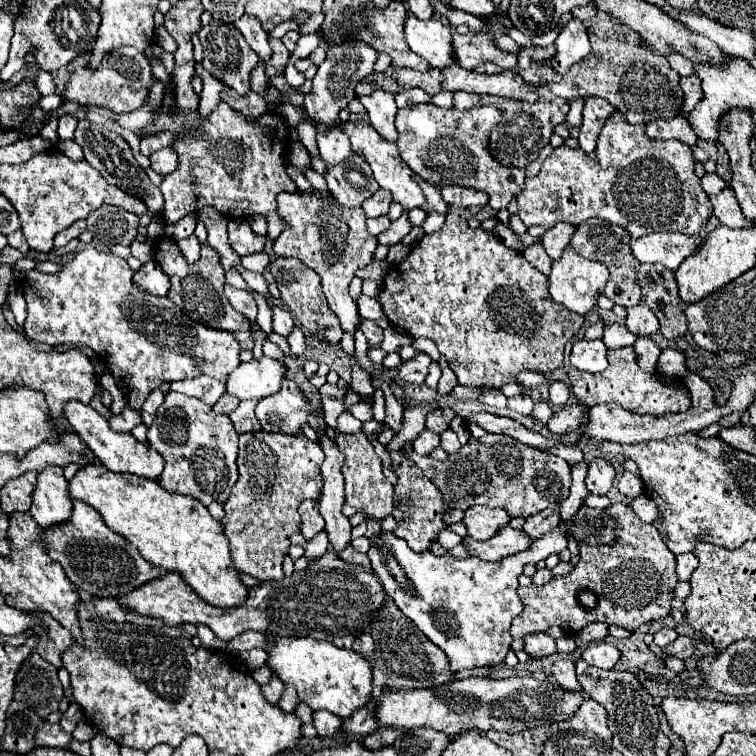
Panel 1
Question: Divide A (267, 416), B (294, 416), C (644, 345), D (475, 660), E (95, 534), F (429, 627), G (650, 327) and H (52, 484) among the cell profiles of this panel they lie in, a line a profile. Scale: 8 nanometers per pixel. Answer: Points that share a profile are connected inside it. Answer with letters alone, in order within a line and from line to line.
A B
C
D F
E
G
H

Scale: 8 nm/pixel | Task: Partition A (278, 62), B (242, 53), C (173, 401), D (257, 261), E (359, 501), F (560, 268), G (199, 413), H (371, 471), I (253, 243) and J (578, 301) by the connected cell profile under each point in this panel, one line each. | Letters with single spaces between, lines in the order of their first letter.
A
B
C G
D
E H
F J
I

